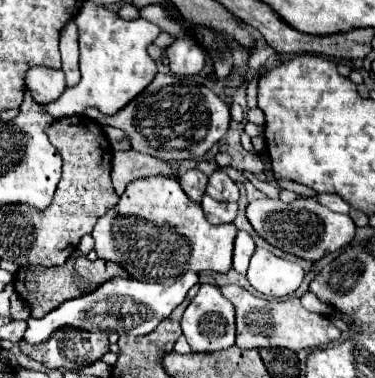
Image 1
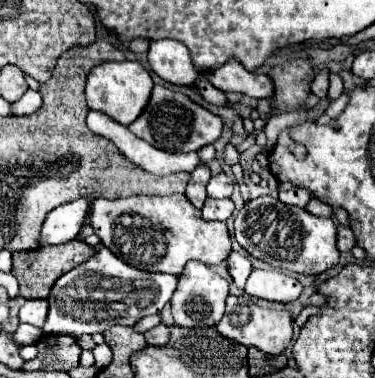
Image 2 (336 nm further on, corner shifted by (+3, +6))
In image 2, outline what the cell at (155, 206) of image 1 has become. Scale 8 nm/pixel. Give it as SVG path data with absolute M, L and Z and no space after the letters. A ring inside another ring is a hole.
M186 194L130 196L118 200L96 198L90 208L90 226L114 256L148 272L168 272L178 276L190 260L220 264L232 252L232 238L226 224L202 220L200 210L190 204Z

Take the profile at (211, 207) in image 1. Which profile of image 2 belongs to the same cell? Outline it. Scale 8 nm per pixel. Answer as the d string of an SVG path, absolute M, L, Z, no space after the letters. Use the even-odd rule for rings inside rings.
M208 198L204 208L202 208L202 218L204 220L222 220L222 222L226 222L232 216L232 210L234 210L234 202L232 200Z

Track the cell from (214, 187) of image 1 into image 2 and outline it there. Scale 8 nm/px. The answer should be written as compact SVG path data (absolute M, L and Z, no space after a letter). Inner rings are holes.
M226 172L212 176L208 182L208 196L210 198L230 198L232 190L234 190L234 178Z

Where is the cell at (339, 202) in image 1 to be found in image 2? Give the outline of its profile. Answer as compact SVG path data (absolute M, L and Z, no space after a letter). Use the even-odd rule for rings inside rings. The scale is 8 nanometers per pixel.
M292 188L292 190L280 190L280 196L278 198L284 204L292 204L292 206L304 208L312 196L310 196L310 192L306 188Z

